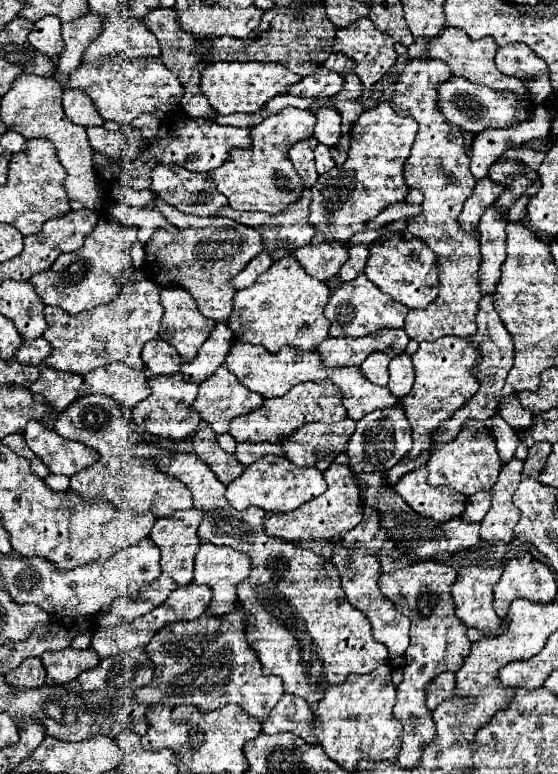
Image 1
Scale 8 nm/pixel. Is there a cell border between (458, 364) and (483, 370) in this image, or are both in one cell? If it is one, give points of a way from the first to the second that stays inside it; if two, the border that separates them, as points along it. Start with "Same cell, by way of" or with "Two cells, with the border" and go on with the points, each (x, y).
Two cells, with the border (448, 418), (451, 418), (454, 412), (462, 408), (479, 390), (479, 382), (471, 373), (472, 366), (476, 363), (479, 352), (476, 346), (467, 338)

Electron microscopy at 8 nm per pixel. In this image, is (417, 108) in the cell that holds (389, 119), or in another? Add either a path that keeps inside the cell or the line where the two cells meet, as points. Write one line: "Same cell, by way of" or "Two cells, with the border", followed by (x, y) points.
Two cells, with the border (389, 101), (398, 114), (411, 116), (419, 124), (419, 130), (412, 144), (410, 156), (408, 156), (404, 164), (404, 178), (409, 188)

